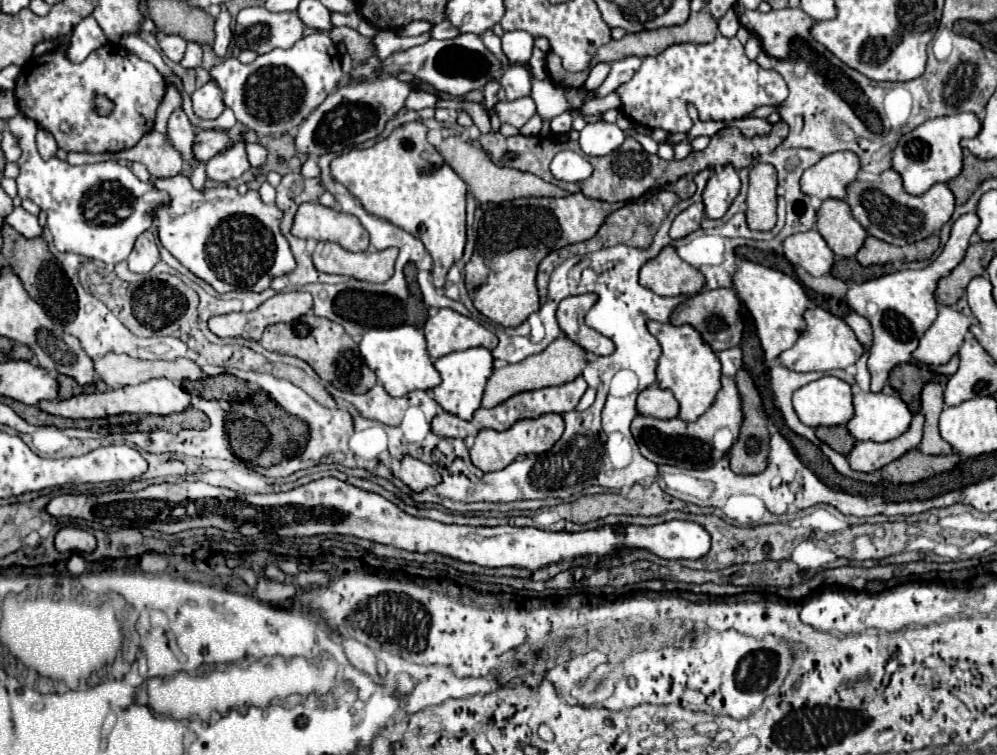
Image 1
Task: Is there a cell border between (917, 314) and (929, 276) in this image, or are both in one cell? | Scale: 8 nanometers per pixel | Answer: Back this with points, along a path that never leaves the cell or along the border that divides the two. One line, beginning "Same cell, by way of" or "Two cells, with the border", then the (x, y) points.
Same cell, by way of (918, 295)

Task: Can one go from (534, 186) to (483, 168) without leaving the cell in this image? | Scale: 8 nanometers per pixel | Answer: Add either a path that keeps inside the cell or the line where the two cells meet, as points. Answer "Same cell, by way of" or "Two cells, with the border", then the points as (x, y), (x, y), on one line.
Same cell, by way of (507, 175)

